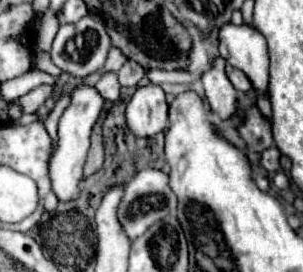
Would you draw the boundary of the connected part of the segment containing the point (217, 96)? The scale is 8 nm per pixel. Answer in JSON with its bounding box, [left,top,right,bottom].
[203,58,237,120]

